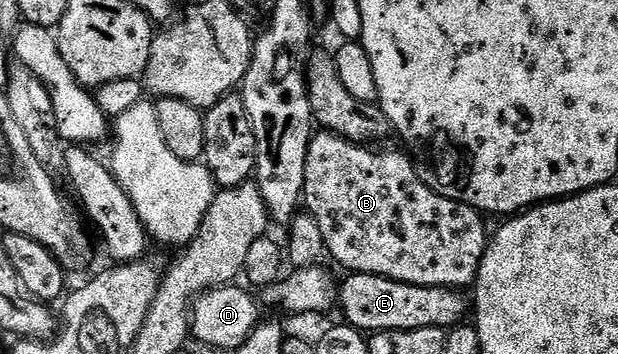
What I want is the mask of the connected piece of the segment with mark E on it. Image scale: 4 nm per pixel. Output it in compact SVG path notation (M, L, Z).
M354 273L346 276L344 283L337 287L337 307L343 310L343 315L348 324L356 327L364 333L378 333L381 331L416 331L417 329L429 329L441 327L450 329L458 327L469 315L469 299L462 290L450 287L422 287L421 285L409 285L401 281L386 279L380 275L357 275Z

